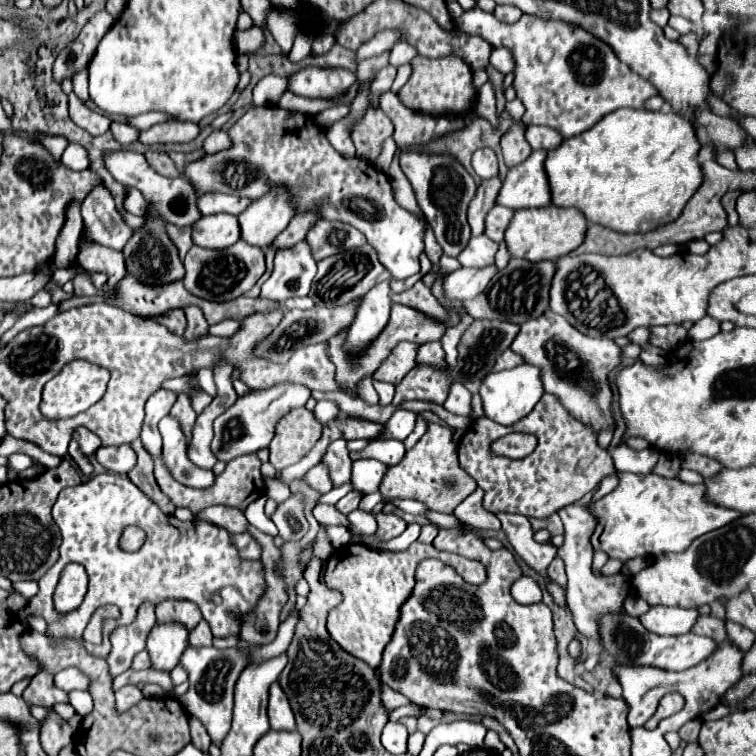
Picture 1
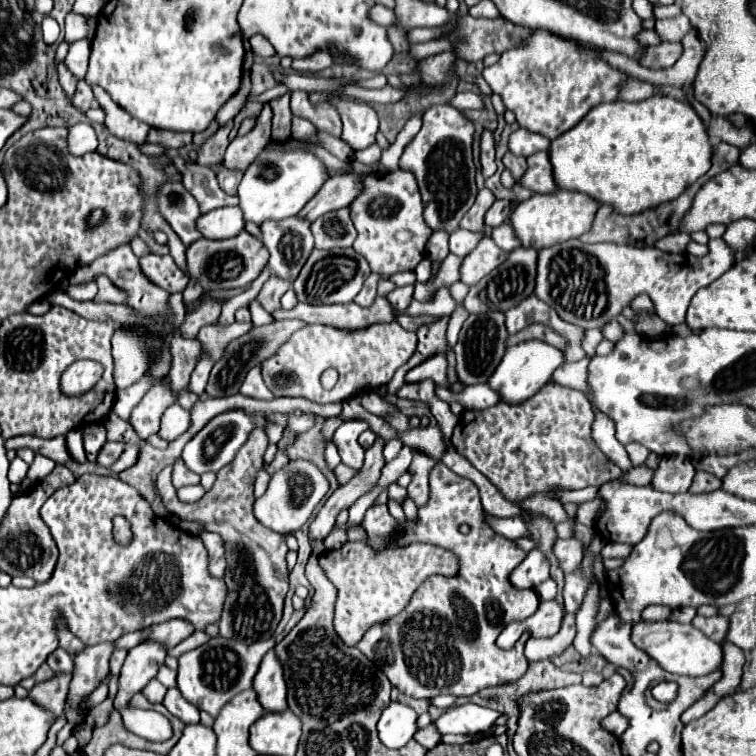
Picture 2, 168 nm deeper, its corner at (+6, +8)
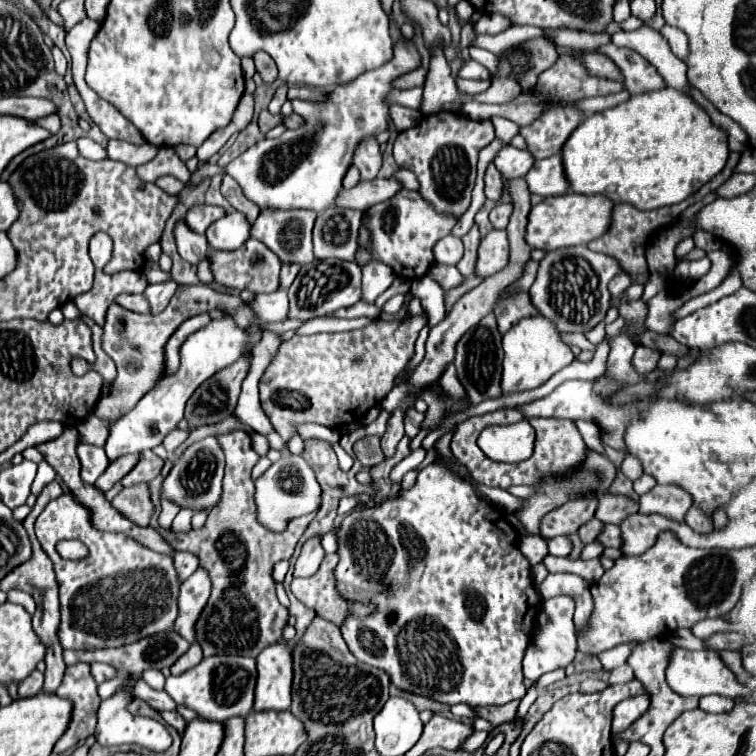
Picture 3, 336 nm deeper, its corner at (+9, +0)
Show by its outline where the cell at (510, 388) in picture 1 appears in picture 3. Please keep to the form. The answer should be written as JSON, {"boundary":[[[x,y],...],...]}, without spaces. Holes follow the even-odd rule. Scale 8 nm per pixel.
{"boundary":[[[545,315],[525,317],[519,323],[515,323],[515,327],[511,327],[503,335],[503,351],[503,393],[535,389],[575,359],[571,349],[561,341],[561,333],[557,331],[555,323],[551,323],[551,319],[547,319]]]}

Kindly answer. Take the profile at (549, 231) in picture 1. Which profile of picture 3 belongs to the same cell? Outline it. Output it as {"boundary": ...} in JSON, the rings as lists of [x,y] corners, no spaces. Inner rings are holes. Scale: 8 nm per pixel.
{"boundary":[[[569,191],[559,197],[547,197],[531,207],[525,239],[533,249],[543,251],[587,245],[589,241],[607,233],[607,227],[611,227],[611,207],[615,207],[615,203],[611,203],[611,199],[603,199],[603,195],[579,195]]]}

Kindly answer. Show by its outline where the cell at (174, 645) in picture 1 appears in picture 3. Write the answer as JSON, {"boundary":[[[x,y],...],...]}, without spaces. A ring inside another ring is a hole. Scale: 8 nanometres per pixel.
{"boundary":[[[125,691],[115,693],[111,699],[103,701],[97,709],[97,729],[95,729],[95,739],[99,745],[121,745],[121,743],[137,743],[141,747],[147,747],[151,751],[165,751],[171,745],[171,737],[167,729],[155,721],[155,719],[143,719],[139,715],[131,715],[127,711],[127,703],[131,701],[129,693]]]}

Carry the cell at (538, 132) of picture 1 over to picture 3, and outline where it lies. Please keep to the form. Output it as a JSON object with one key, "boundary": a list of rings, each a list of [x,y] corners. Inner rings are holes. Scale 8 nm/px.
{"boundary":[[[505,145],[493,159],[493,165],[497,167],[497,171],[501,171],[503,179],[511,181],[517,177],[525,177],[527,171],[533,167],[533,161],[535,159],[529,151],[521,151],[521,149],[515,149],[513,145]]]}

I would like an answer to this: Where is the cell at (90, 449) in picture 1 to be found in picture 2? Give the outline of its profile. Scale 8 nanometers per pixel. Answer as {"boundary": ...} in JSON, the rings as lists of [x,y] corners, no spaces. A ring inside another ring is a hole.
{"boundary":[[[92,423],[90,427],[84,427],[84,449],[88,461],[96,461],[96,455],[100,447],[106,441],[106,427],[100,423]]]}

